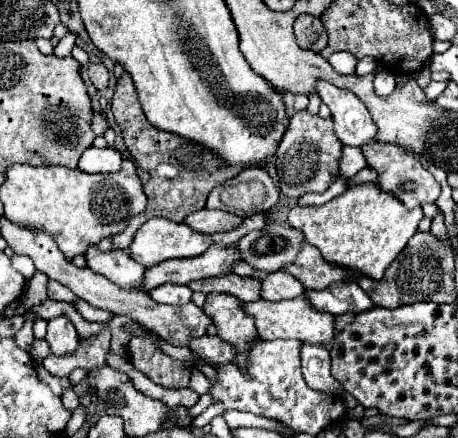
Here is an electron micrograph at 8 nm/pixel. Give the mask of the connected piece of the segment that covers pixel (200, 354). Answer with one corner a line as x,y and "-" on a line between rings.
204,335
204,337
192,339
190,349
192,349
192,353
194,353
198,359
202,359
202,361
208,363
208,365
210,365
210,363
230,363
230,361
234,361
234,357
236,357
234,347
228,345
228,343
224,343
224,341
220,341
220,337
216,339
216,337

